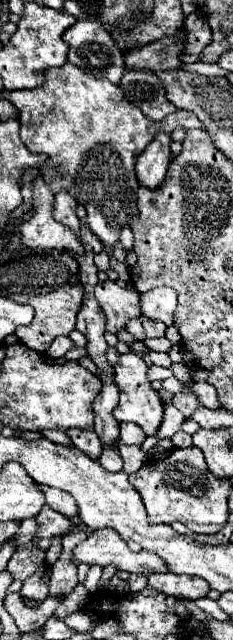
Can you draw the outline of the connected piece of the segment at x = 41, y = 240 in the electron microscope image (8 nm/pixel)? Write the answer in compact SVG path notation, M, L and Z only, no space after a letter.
M36 178L34 182L34 208L30 214L18 224L22 234L22 244L28 248L56 248L80 254L84 252L82 244L76 240L74 232L64 224L58 224L52 216L54 194L44 182L44 178Z

